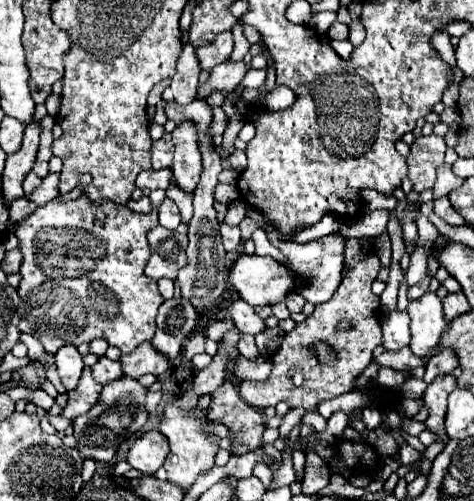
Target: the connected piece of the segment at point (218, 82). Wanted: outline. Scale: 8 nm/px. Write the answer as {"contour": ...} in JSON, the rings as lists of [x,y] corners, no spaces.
{"contour":[[[225,61],[223,65],[215,65],[211,69],[211,75],[209,75],[207,83],[199,85],[197,97],[207,101],[215,91],[219,91],[227,99],[237,89],[237,85],[243,81],[245,73],[247,73],[247,67],[245,67],[243,61],[239,61],[239,63]]]}

